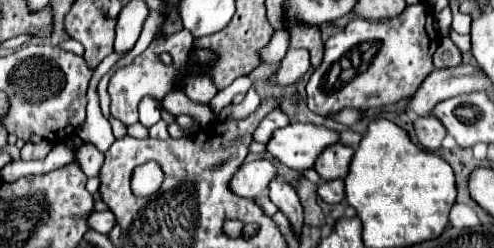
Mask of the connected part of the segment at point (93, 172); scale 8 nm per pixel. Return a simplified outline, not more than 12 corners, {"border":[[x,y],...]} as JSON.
{"border":[[83,144],[75,158],[85,176],[97,176],[103,152]]}

